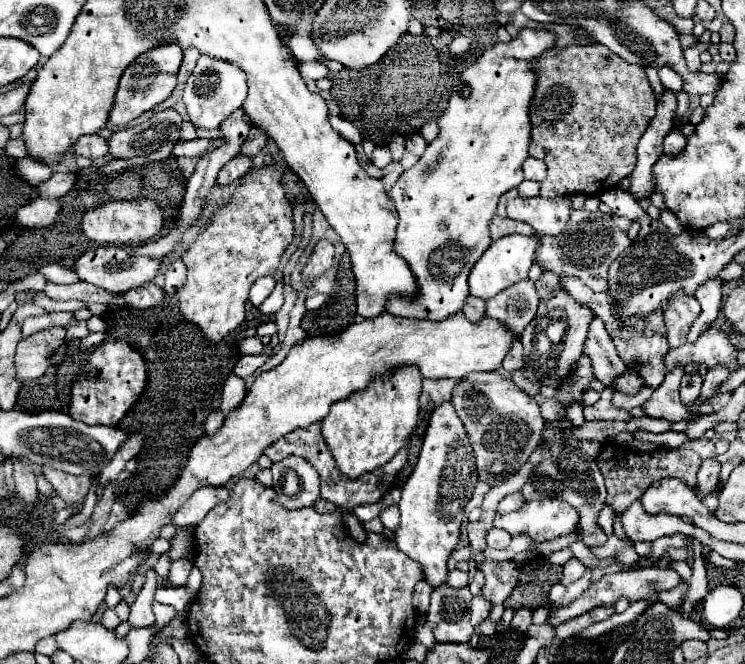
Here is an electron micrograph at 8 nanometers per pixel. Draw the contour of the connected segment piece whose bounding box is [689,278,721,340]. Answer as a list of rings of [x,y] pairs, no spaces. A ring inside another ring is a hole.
[[[713,278],[707,284],[703,284],[695,292],[695,298],[701,304],[701,316],[691,326],[689,340],[695,340],[697,334],[701,334],[701,330],[719,316],[719,310],[721,310],[721,280]]]

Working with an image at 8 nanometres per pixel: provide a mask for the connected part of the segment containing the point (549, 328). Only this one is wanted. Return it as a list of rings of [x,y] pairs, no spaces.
[[[565,290],[553,292],[551,300],[539,304],[537,316],[521,334],[521,342],[525,348],[523,372],[531,372],[531,380],[539,386],[553,386],[553,388],[561,386],[561,382],[569,378],[569,370],[573,370],[573,362],[581,358],[583,342],[591,318],[593,318],[593,310],[575,302]]]

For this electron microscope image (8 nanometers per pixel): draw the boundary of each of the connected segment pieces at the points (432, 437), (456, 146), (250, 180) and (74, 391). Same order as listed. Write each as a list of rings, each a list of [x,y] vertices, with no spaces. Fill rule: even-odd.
[[[445,400],[435,406],[429,418],[417,466],[401,490],[401,524],[395,530],[397,548],[421,564],[425,580],[433,586],[441,586],[447,580],[447,560],[459,542],[463,510],[473,496],[477,480],[475,454],[467,430],[457,418],[451,400]]]
[[[521,28],[519,34],[511,40],[511,42],[497,42],[495,46],[491,46],[489,50],[485,50],[477,60],[475,64],[471,64],[469,68],[465,68],[457,80],[459,84],[465,84],[467,86],[467,92],[465,90],[453,90],[451,96],[449,96],[449,104],[447,108],[443,110],[441,118],[439,118],[439,134],[433,142],[429,142],[425,154],[419,158],[419,162],[405,170],[399,180],[395,182],[395,186],[389,190],[389,198],[395,202],[395,208],[397,208],[397,214],[399,214],[399,224],[397,224],[397,238],[395,238],[395,252],[401,254],[401,258],[405,258],[419,282],[419,298],[417,300],[405,300],[405,298],[395,298],[391,296],[389,298],[389,312],[395,314],[395,316],[415,316],[415,318],[423,318],[423,316],[429,316],[431,320],[443,320],[449,316],[447,308],[453,308],[453,314],[457,314],[461,310],[461,306],[465,304],[467,296],[469,296],[469,290],[467,290],[467,276],[473,268],[473,264],[481,258],[481,254],[489,248],[491,244],[491,238],[489,238],[489,222],[493,220],[495,216],[495,210],[497,210],[497,202],[499,198],[511,190],[511,188],[517,188],[521,182],[523,182],[523,162],[525,158],[529,156],[529,142],[531,142],[531,124],[529,124],[529,106],[531,106],[531,100],[533,100],[533,90],[537,86],[537,72],[531,68],[531,60],[537,60],[537,56],[549,52],[551,48],[555,48],[555,38],[557,34],[551,32],[551,30],[545,30],[545,28]]]
[[[265,156],[265,166],[241,180],[241,186],[235,190],[231,200],[225,200],[223,208],[213,216],[209,230],[199,234],[199,238],[186,248],[181,257],[187,268],[187,284],[177,292],[177,304],[185,318],[197,324],[209,340],[219,342],[225,334],[239,328],[239,324],[245,320],[245,302],[251,284],[261,276],[273,276],[277,272],[281,256],[293,240],[293,214],[281,188],[283,168],[285,162],[275,164],[271,156]]]
[[[107,340],[89,354],[83,366],[83,374],[71,384],[69,416],[85,424],[117,426],[121,418],[127,414],[127,410],[141,396],[145,382],[147,382],[147,366],[143,356],[137,350],[133,350],[127,342]],[[89,370],[95,370],[95,374],[85,376],[85,372]]]

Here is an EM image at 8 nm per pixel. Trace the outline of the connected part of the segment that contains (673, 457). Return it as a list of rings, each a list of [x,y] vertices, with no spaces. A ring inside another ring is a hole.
[[[609,442],[605,446],[607,448],[603,448],[603,452],[597,456],[597,464],[599,464],[599,470],[601,470],[605,484],[607,484],[607,504],[615,512],[627,510],[631,502],[641,498],[641,494],[655,480],[661,480],[661,478],[681,478],[685,484],[695,486],[695,474],[697,474],[697,468],[701,464],[701,458],[695,450],[689,450],[689,452],[685,452],[685,450],[661,450],[661,452],[651,452],[651,454],[637,454],[637,452],[621,448],[615,442]]]

